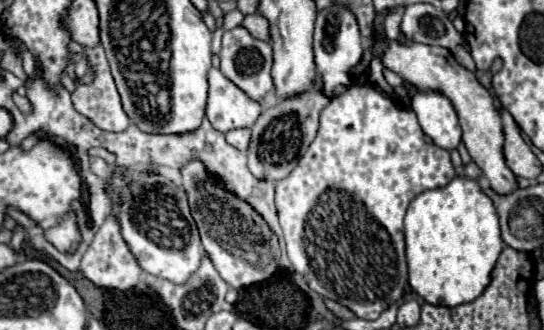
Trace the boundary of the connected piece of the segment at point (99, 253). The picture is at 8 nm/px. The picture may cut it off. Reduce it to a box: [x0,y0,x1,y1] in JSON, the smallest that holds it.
[80,203,140,291]

